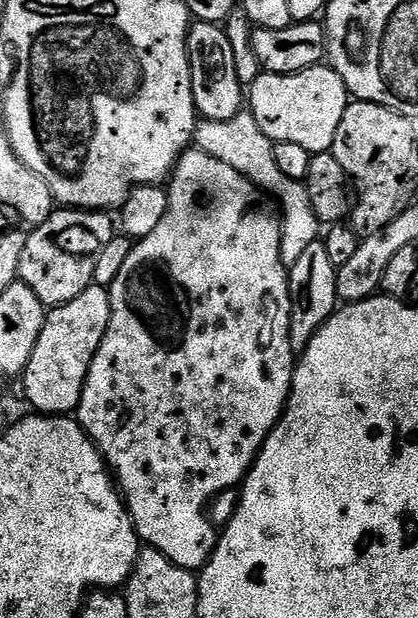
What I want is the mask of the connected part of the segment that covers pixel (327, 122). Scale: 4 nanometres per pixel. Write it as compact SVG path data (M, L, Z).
M329 65L309 67L291 75L263 73L258 75L256 81L248 87L249 114L256 117L256 125L264 129L268 138L275 144L292 141L292 145L301 145L303 149L308 149L311 155L319 155L320 152L333 148L336 129L340 129L340 120L344 117L346 106L351 102L352 96L347 91L344 81Z

